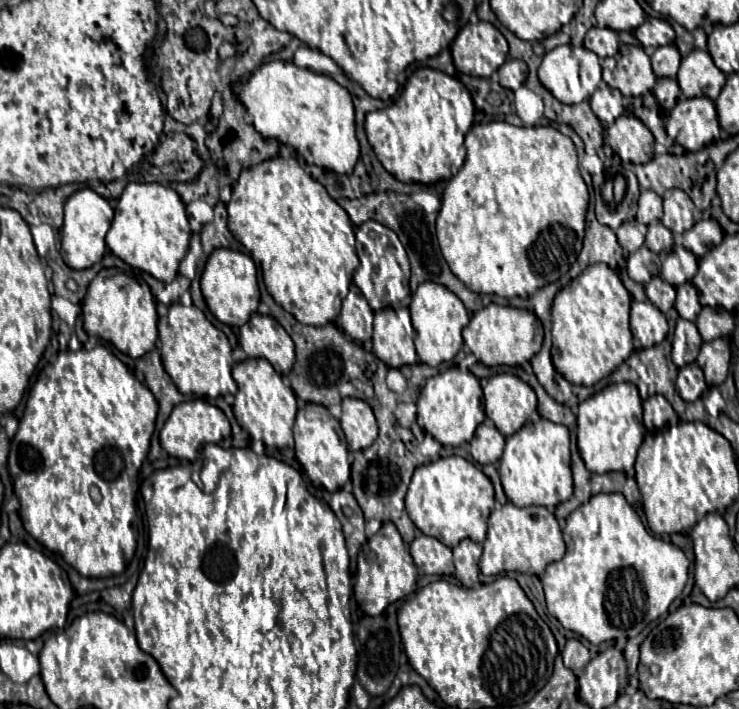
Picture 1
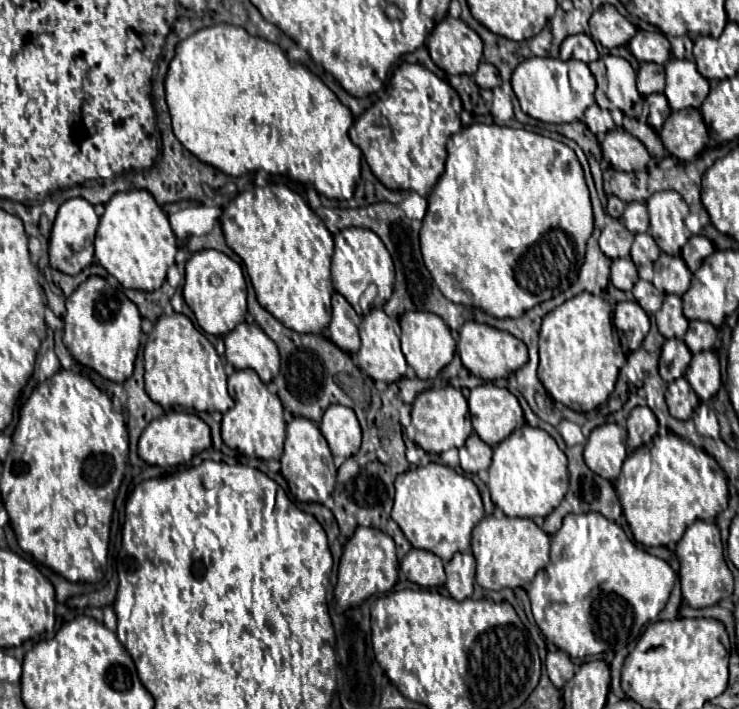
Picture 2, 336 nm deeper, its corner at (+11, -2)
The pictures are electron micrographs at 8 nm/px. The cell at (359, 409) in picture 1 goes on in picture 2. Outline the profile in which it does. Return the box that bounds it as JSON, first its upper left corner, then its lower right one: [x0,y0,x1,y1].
[319,405,361,457]

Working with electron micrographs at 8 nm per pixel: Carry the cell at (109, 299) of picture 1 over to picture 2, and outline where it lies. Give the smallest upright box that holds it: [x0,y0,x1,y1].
[63,277,143,383]

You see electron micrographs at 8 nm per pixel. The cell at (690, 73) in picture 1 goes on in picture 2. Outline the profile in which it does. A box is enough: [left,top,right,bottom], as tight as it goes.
[665,57,709,109]

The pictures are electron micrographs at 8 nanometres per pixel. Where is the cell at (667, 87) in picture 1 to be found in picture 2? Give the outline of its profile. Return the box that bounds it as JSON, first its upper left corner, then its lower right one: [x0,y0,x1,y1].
[647,93,671,131]

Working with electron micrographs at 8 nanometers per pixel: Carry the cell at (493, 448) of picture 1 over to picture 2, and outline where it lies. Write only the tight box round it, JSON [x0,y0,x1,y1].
[459,435,491,473]

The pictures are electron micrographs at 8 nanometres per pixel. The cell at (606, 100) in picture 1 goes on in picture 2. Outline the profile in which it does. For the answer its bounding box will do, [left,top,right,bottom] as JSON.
[583,103,615,137]

